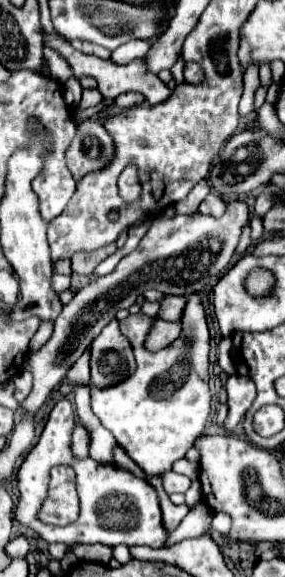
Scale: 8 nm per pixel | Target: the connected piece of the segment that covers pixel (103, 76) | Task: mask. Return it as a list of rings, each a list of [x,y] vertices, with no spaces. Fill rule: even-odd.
[[[45,34],[45,44],[51,46],[51,48],[55,48],[55,50],[69,62],[69,66],[71,66],[73,72],[75,72],[75,76],[81,76],[81,74],[93,76],[93,78],[99,82],[99,86],[97,86],[99,92],[101,92],[103,98],[107,98],[107,100],[115,100],[119,94],[129,92],[129,90],[137,90],[137,92],[145,94],[149,106],[163,104],[163,102],[167,102],[167,100],[171,98],[171,90],[169,90],[155,74],[149,74],[149,70],[145,70],[145,64],[143,64],[141,58],[139,58],[139,60],[133,60],[133,62],[127,64],[127,66],[117,66],[117,64],[113,64],[111,60],[101,60],[101,58],[85,56],[85,54],[73,50],[73,46],[69,44],[69,40],[65,40],[65,38],[61,38],[61,36],[49,36],[49,34]]]

